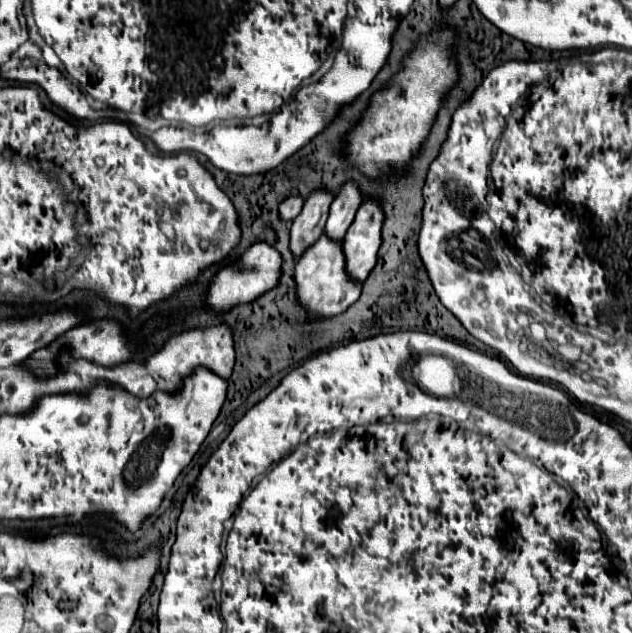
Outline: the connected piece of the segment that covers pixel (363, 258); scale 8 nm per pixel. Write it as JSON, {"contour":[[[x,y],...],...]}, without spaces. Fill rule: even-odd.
{"contour":[[[368,200],[358,208],[356,218],[342,240],[346,274],[350,274],[354,282],[362,284],[376,264],[376,254],[382,242],[382,220],[382,208]]]}

